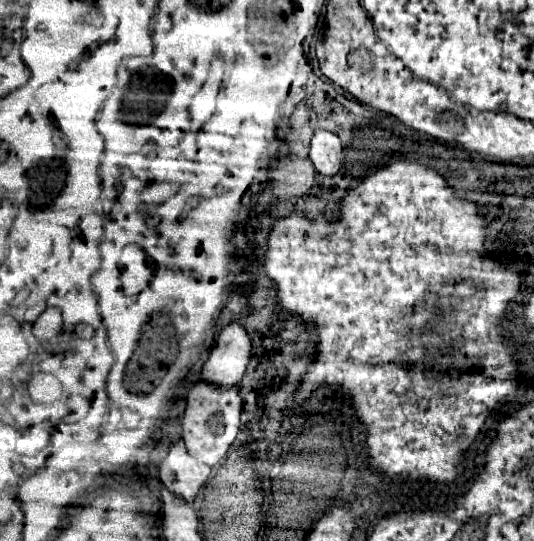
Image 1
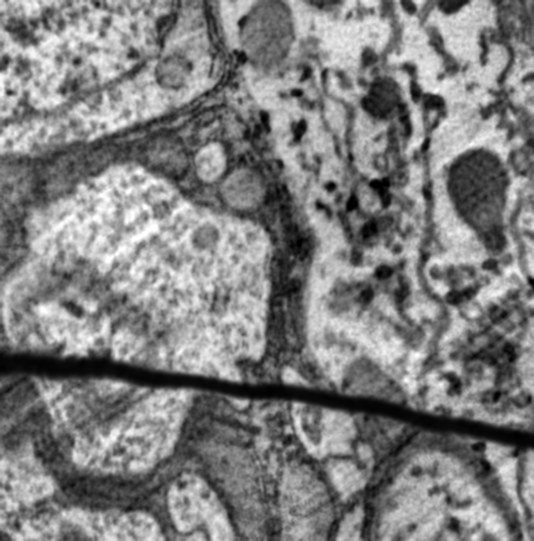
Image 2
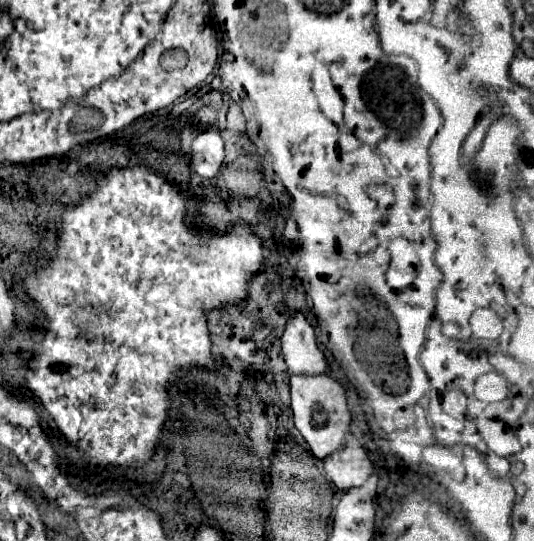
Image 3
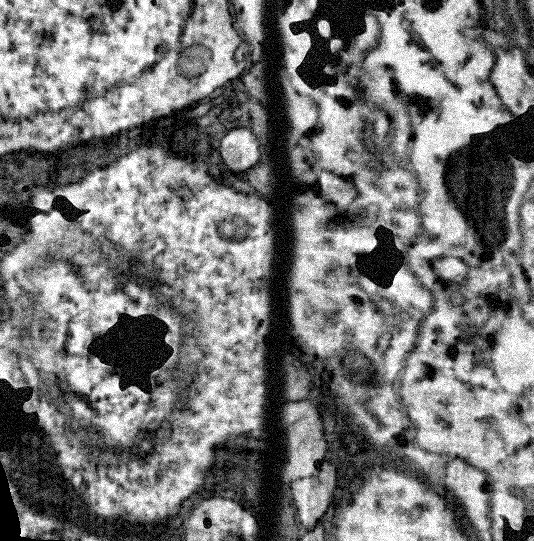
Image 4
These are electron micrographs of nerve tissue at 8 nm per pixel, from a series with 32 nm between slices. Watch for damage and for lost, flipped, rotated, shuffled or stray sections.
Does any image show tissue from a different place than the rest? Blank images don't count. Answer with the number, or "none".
none

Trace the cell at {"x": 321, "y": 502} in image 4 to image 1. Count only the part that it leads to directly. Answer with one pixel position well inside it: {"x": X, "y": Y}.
{"x": 183, "y": 480}

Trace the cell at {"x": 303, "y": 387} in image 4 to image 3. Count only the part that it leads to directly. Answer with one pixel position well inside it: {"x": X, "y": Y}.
{"x": 303, "y": 356}

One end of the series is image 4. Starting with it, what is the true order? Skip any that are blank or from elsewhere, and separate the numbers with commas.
4, 2, 1, 3

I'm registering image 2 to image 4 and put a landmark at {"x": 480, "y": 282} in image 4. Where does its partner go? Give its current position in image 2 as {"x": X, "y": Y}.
{"x": 491, "y": 294}

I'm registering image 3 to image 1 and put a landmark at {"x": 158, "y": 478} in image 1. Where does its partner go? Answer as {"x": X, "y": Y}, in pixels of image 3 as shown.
{"x": 375, "y": 478}

